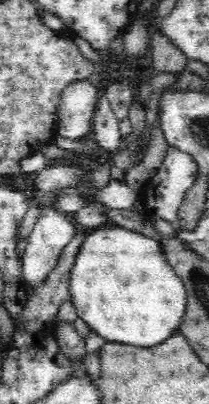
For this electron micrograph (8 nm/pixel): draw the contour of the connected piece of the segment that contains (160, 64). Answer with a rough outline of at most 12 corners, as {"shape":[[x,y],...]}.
{"shape":[[149,35],[156,73],[186,68],[188,57],[168,35]]}

